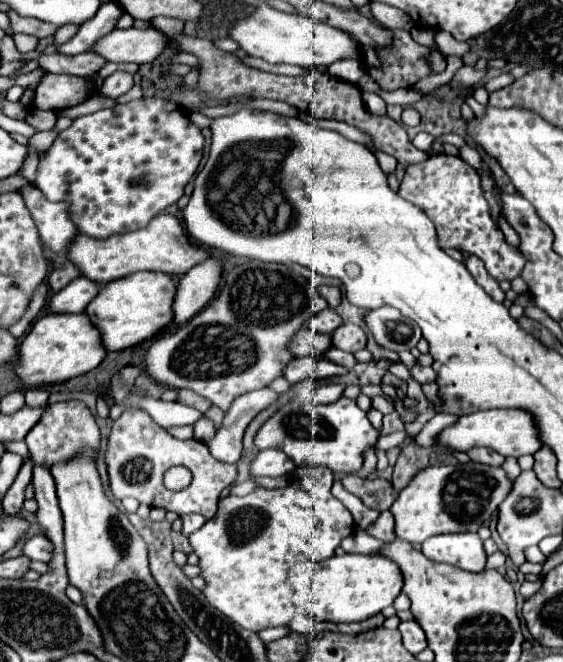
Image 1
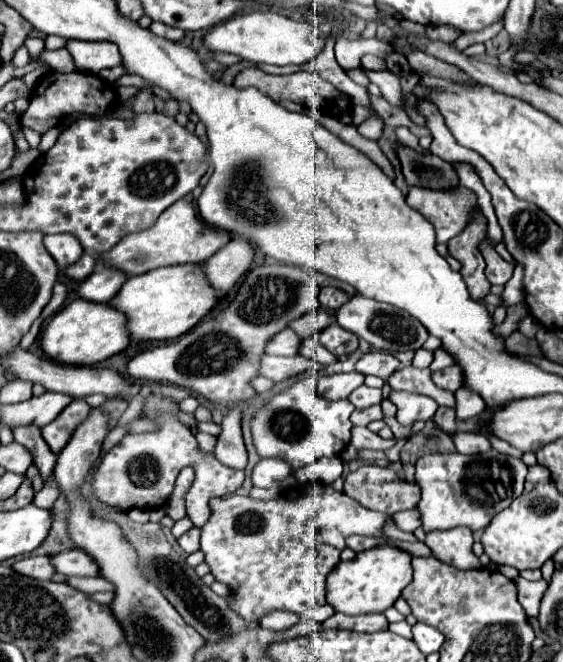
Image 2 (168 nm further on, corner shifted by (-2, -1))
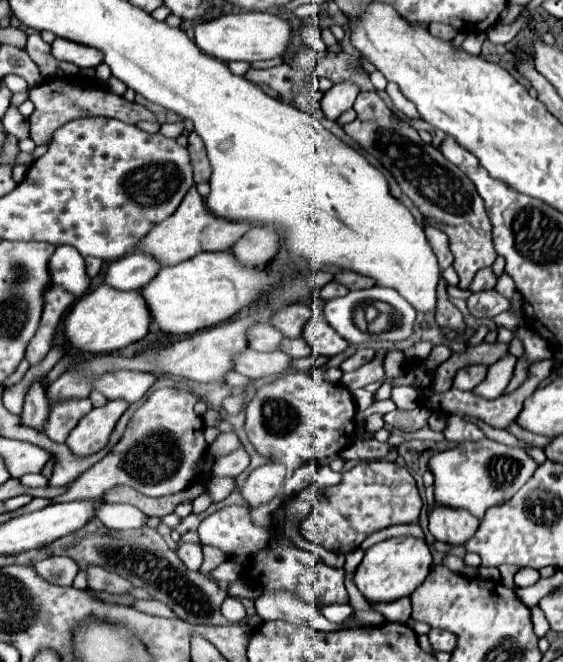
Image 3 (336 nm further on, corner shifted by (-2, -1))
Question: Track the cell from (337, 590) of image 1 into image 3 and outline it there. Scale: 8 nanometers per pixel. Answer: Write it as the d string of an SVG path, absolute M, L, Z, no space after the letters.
M396 536L366 550L366 556L354 574L354 582L366 600L390 602L402 596L410 596L426 580L430 568L432 552L426 540L414 536Z

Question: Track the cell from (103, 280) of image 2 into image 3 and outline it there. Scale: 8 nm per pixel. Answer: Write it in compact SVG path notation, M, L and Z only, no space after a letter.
M132 252L108 266L104 284L116 286L118 290L140 290L160 272L160 268L160 262L152 258L152 254Z

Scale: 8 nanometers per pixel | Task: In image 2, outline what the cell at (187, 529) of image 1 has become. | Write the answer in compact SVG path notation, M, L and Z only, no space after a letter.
M192 526L186 534L182 534L180 538L178 538L178 544L180 544L180 548L184 550L184 552L188 552L188 554L192 554L192 552L196 552L198 548L200 548L200 528L196 528L196 526Z

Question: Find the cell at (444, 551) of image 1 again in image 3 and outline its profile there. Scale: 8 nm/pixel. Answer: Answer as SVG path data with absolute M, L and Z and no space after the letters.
M434 502L432 506L428 522L430 534L436 540L448 542L452 546L462 546L468 538L472 538L472 534L480 526L480 520L472 516L468 510L456 510L438 502Z

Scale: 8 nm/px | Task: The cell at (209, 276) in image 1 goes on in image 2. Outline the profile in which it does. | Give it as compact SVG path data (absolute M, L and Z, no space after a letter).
M230 240L222 250L218 250L208 262L204 262L204 274L218 294L228 292L236 280L248 270L254 258L252 246L244 240Z

